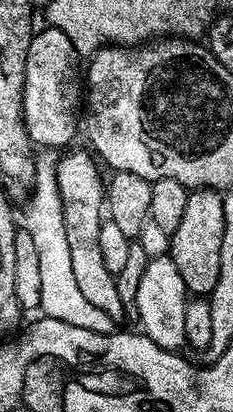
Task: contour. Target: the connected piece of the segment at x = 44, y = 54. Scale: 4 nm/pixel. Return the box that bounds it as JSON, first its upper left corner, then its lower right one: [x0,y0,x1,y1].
[23,27,83,148]

